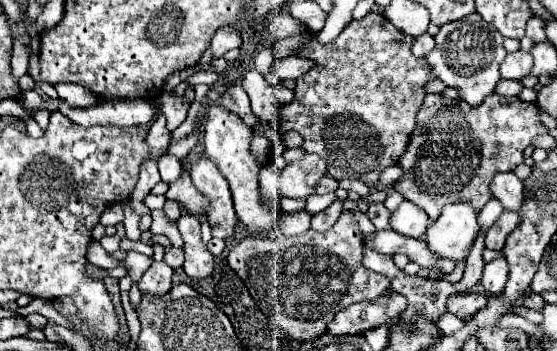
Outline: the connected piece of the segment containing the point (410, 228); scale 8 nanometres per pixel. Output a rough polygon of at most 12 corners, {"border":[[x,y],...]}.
{"border":[[403,201],[391,213],[391,227],[409,237],[423,237],[429,217]]}

